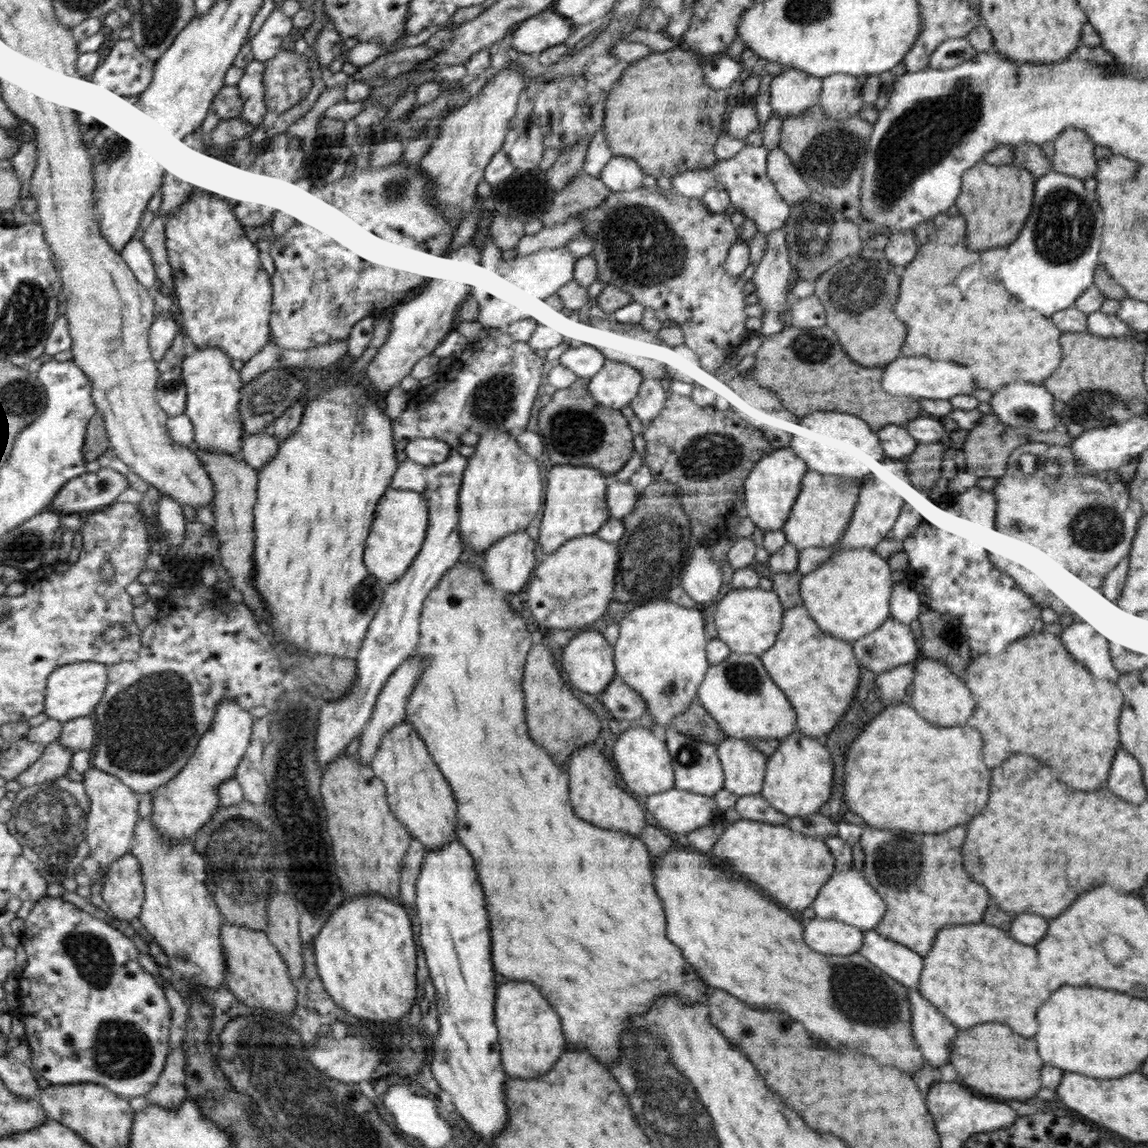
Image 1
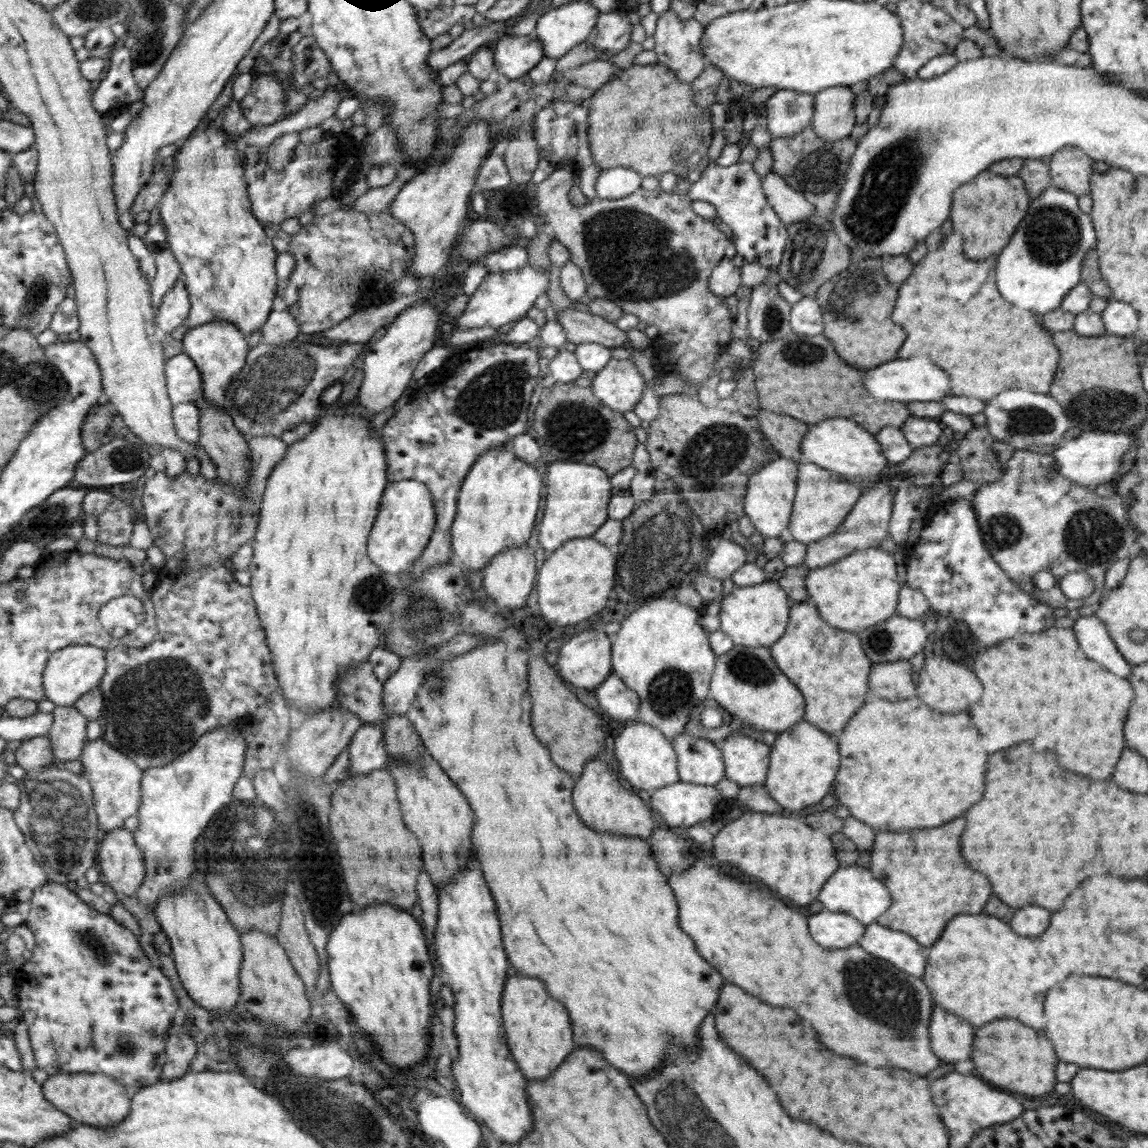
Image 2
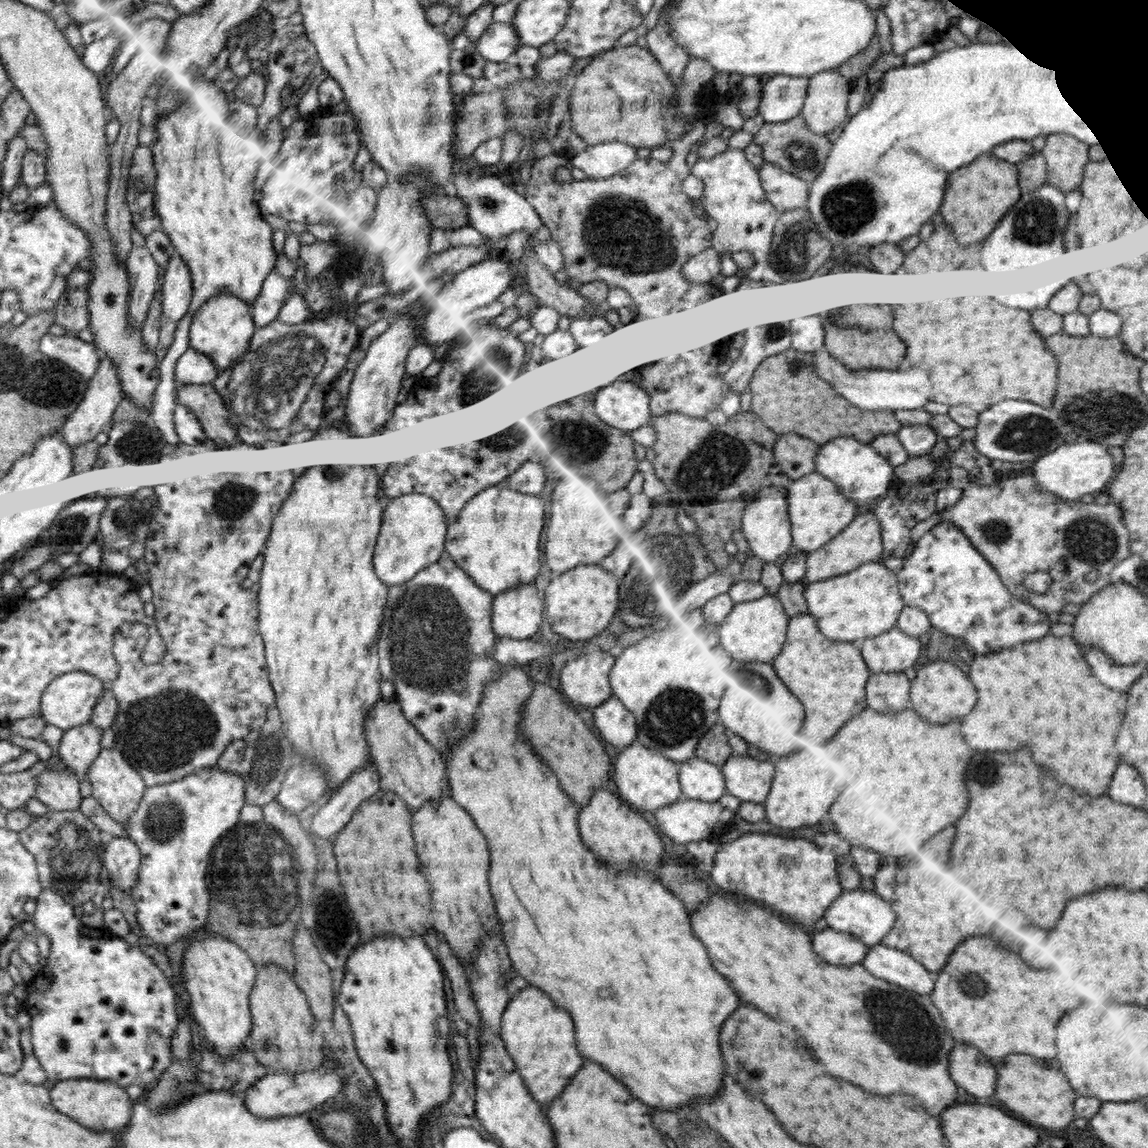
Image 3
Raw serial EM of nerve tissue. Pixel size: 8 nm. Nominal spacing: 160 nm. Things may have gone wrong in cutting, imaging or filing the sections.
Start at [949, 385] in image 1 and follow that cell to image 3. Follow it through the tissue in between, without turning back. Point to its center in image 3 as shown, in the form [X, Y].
[874, 390]

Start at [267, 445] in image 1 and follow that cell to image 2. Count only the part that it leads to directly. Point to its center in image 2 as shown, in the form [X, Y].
[210, 663]

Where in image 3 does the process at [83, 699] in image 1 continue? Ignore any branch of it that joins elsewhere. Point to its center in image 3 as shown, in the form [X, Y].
[70, 702]

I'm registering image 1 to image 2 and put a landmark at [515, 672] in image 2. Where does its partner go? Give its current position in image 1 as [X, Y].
[511, 680]

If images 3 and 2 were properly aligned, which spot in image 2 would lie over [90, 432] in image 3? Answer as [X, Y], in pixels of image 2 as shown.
[88, 435]

